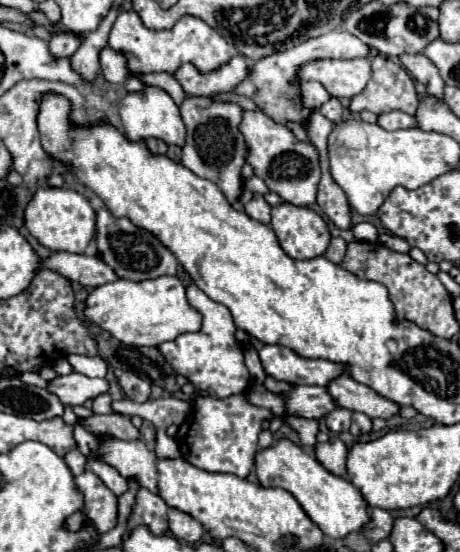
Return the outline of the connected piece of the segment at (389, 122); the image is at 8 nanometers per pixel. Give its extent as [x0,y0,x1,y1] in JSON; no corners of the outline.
[376,111,416,131]

